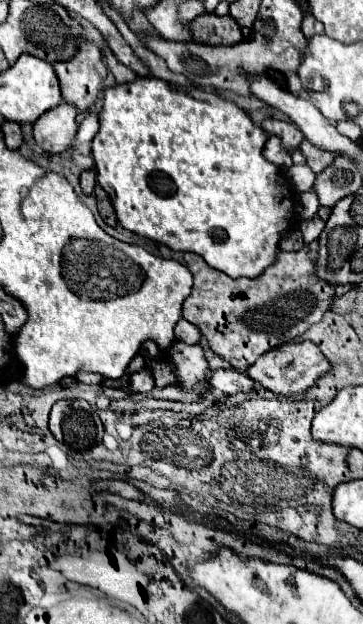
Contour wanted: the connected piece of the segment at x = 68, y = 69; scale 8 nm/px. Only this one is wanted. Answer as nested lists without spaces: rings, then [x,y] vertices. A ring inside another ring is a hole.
[[[85,41],[81,43],[81,51],[73,55],[73,59],[67,59],[65,63],[55,63],[53,67],[61,83],[63,99],[67,103],[73,103],[81,111],[79,121],[83,121],[89,107],[97,101],[103,79],[107,77],[101,49],[95,43]]]

